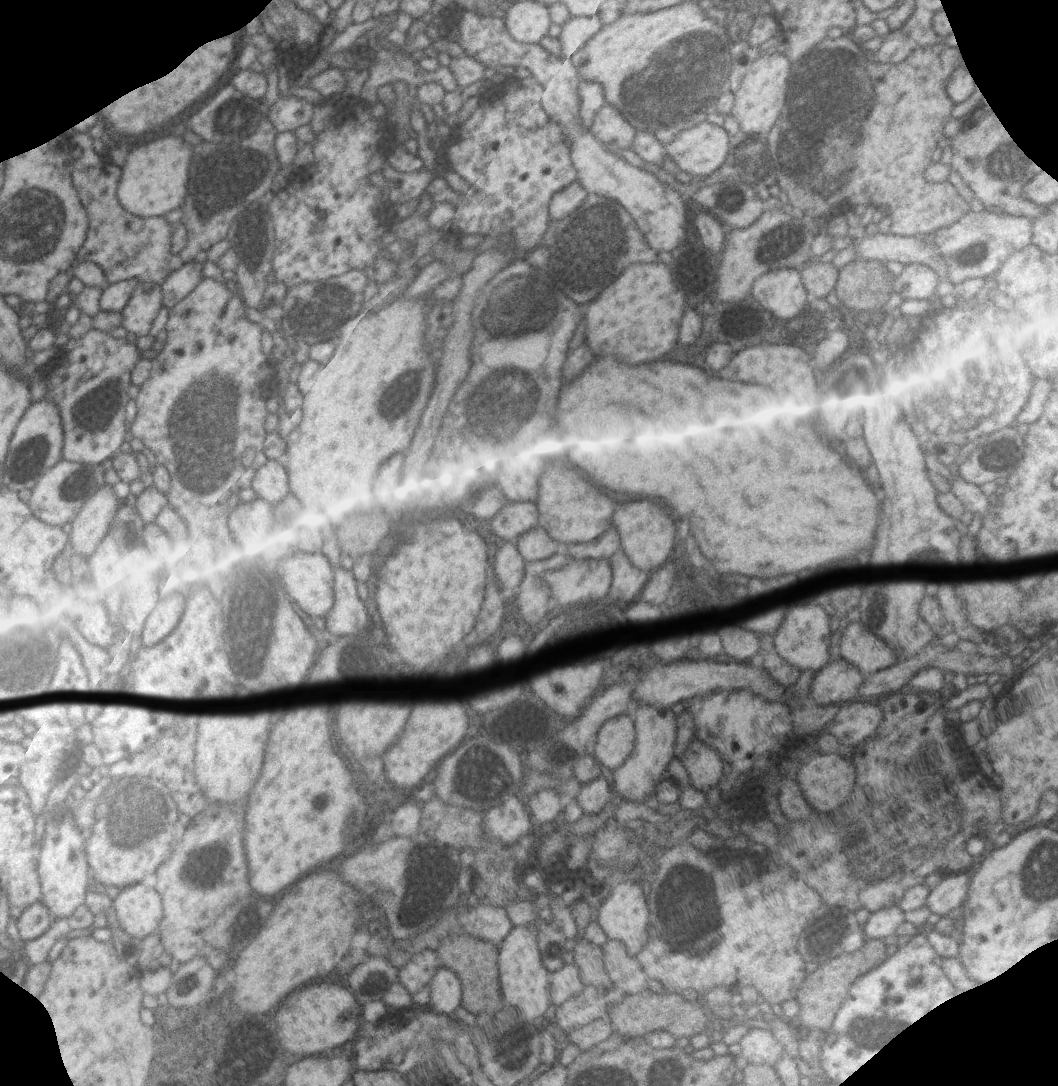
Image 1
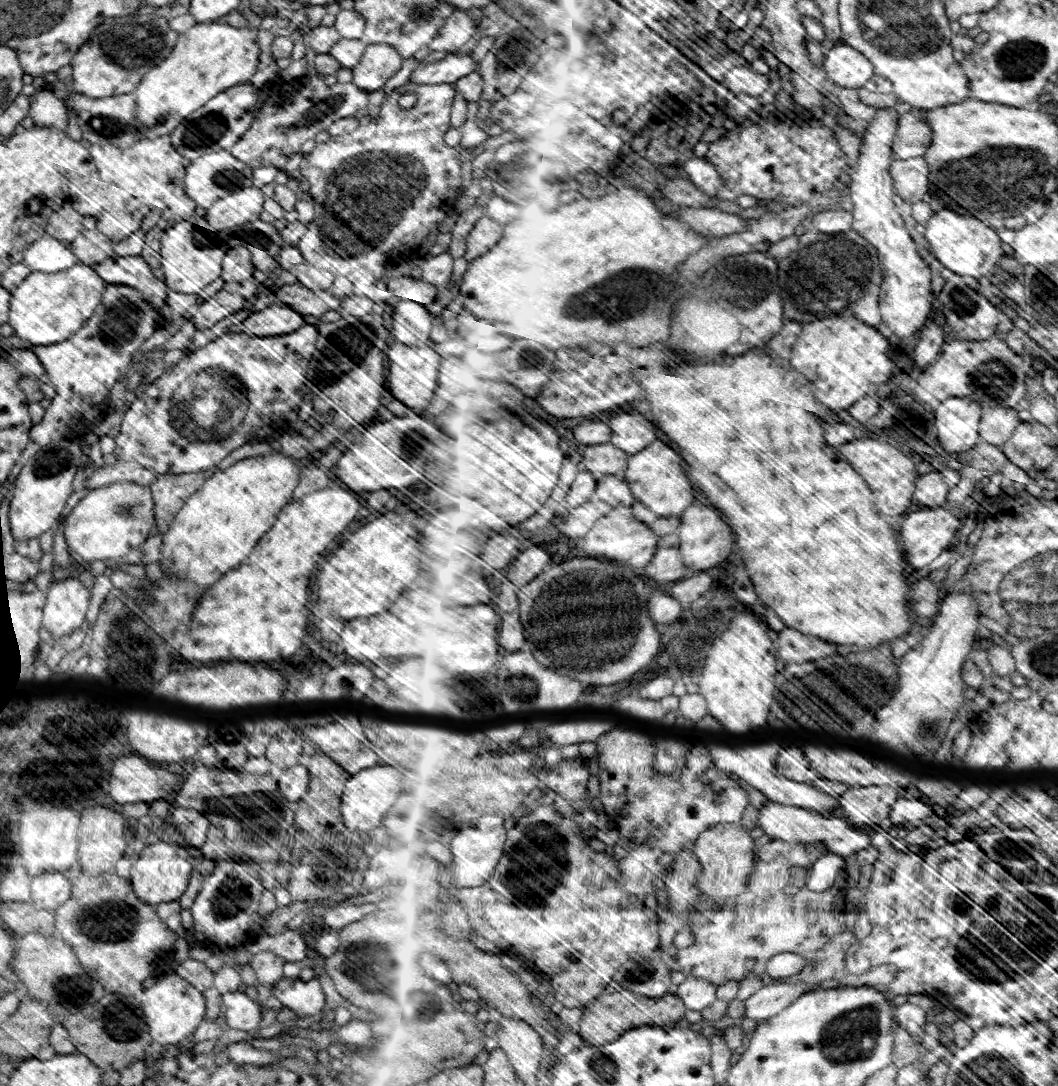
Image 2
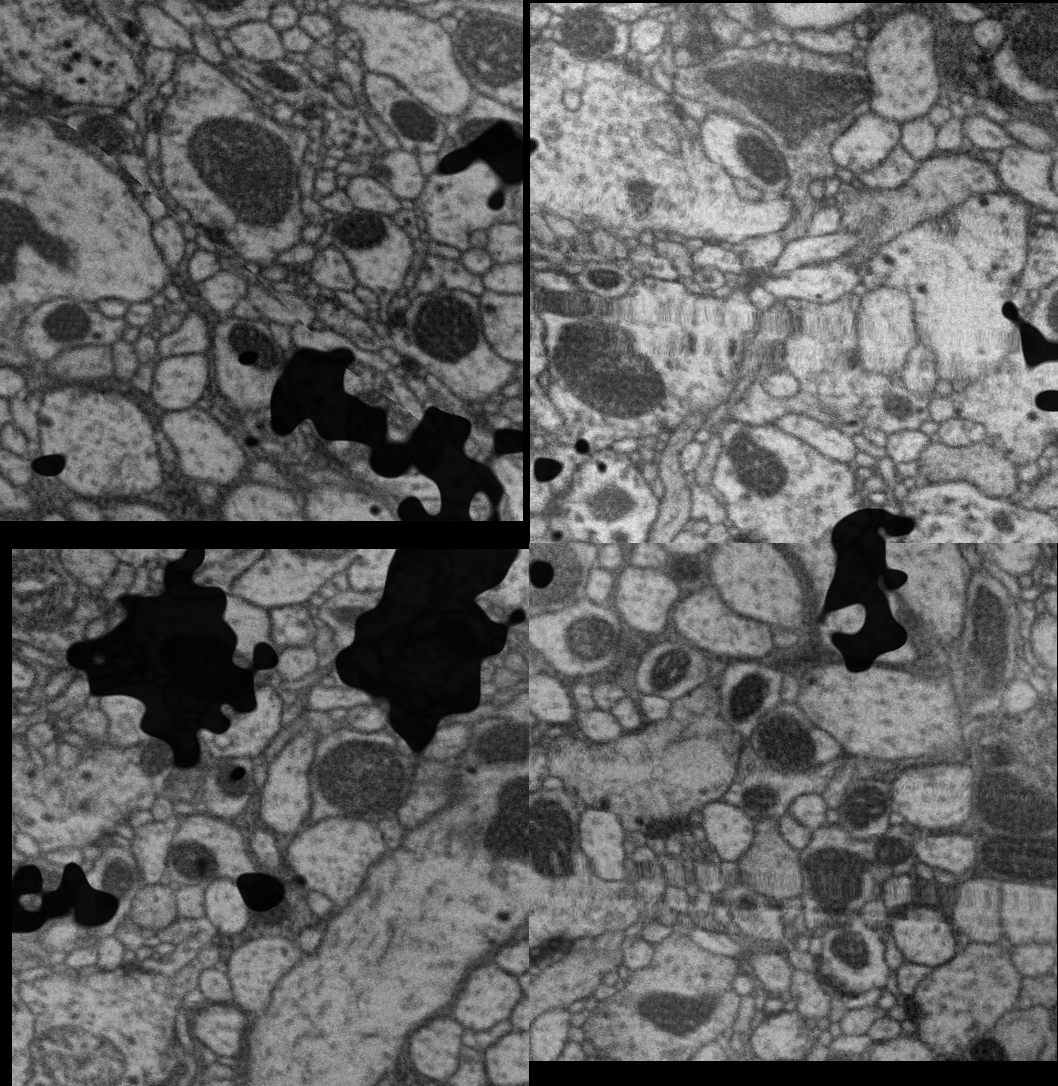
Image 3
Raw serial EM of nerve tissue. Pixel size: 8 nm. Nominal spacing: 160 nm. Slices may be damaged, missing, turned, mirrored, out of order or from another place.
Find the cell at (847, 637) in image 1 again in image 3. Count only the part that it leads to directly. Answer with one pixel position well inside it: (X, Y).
(602, 166)

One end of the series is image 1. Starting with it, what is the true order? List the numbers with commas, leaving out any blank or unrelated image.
1, 2, 3

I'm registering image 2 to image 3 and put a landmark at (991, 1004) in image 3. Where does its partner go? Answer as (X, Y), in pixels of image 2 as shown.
(88, 942)

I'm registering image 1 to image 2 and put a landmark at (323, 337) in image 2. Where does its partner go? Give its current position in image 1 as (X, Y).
(224, 595)

